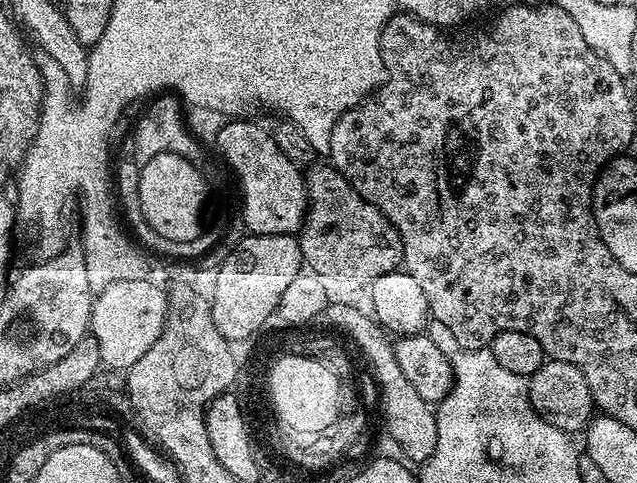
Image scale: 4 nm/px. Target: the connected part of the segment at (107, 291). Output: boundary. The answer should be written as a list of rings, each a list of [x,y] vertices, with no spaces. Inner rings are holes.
[[[146,280],[116,281],[102,287],[92,301],[89,326],[95,330],[93,338],[99,348],[102,365],[121,372],[133,367],[159,338],[165,323],[168,295]]]

